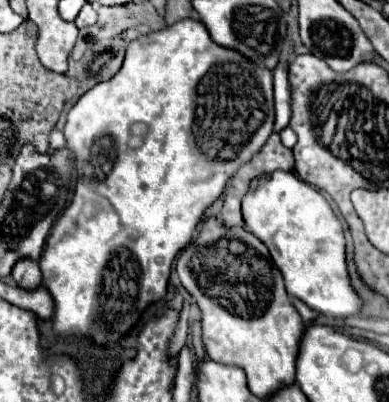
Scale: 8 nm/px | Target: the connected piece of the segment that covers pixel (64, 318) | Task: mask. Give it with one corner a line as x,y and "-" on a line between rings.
182,19
172,27
158,31
156,35
138,37
126,49
126,59
122,69
110,81
102,81
94,89
86,91
78,103
68,111
64,137
66,149
72,153
78,171
78,183
70,205
64,209
60,219
54,223
50,237
46,241
46,249
40,257
40,271
42,271
42,285
48,289
54,301
54,315
52,315
52,329
56,335
76,335
92,339
98,347
116,347
140,321
142,313
148,305
160,301
166,295
170,267
180,249
184,249
192,233
202,219
206,207
210,207
224,191
226,181
246,163
250,157
266,143
274,127
274,101
272,101
272,73
268,69
258,69
258,65
250,65
244,57
230,49
222,49
210,41
206,27
194,19

